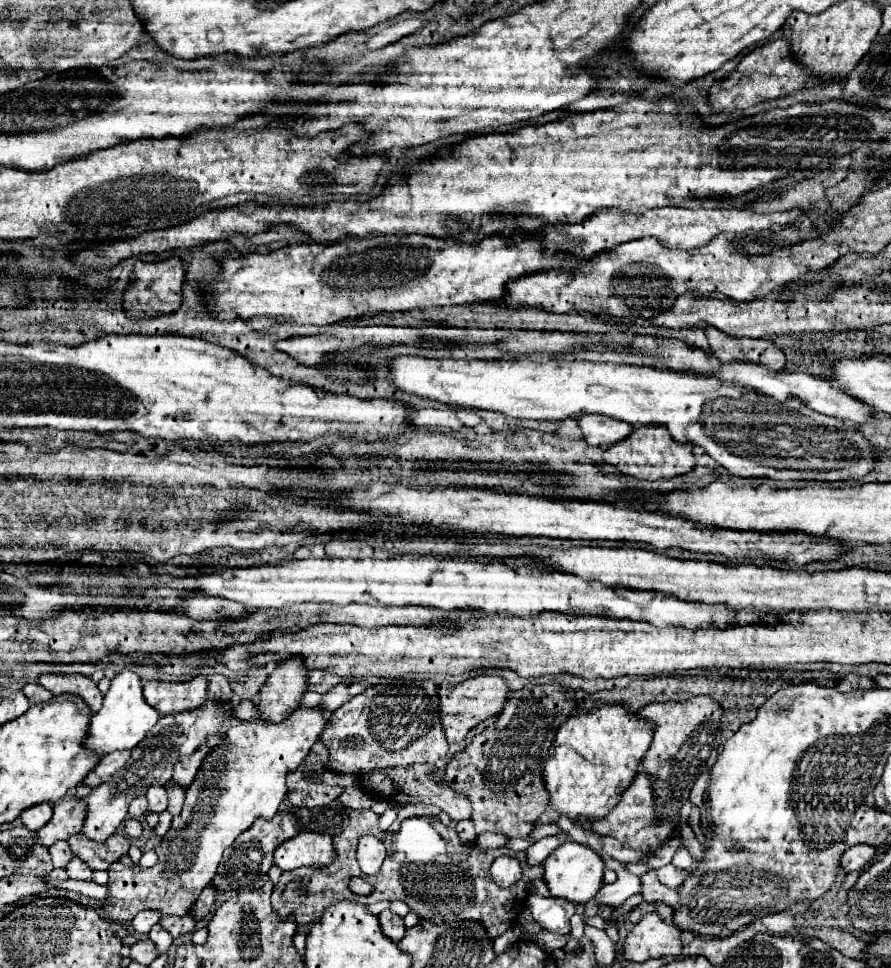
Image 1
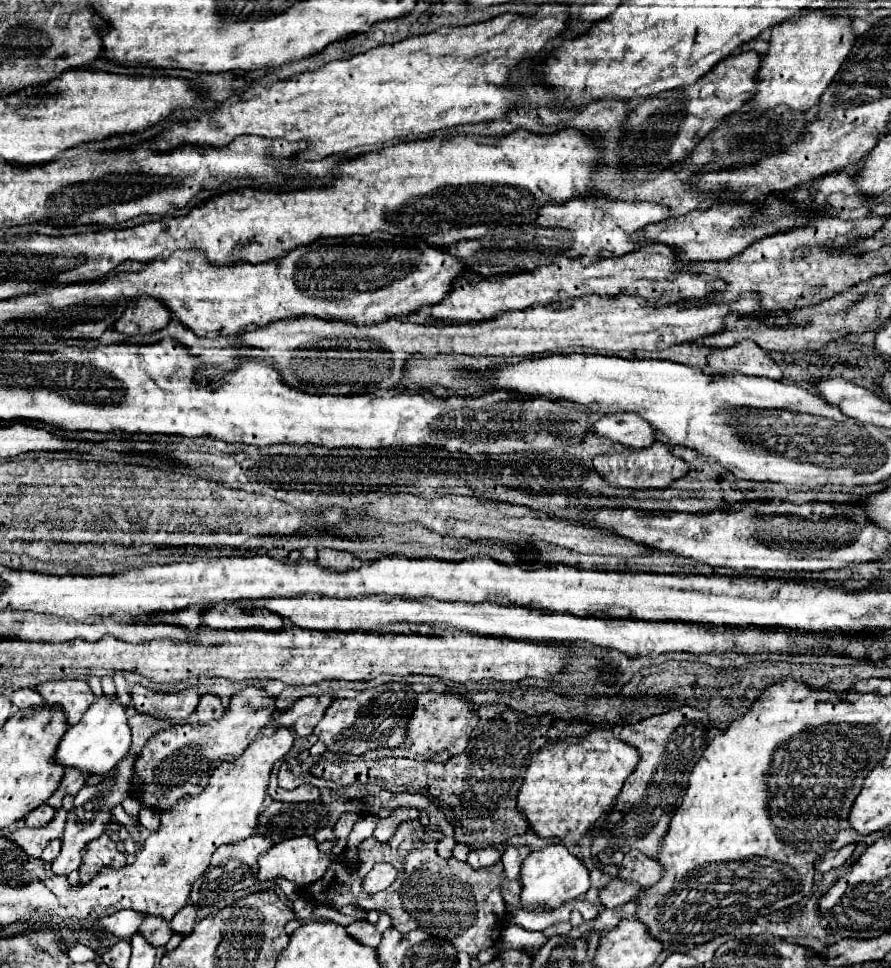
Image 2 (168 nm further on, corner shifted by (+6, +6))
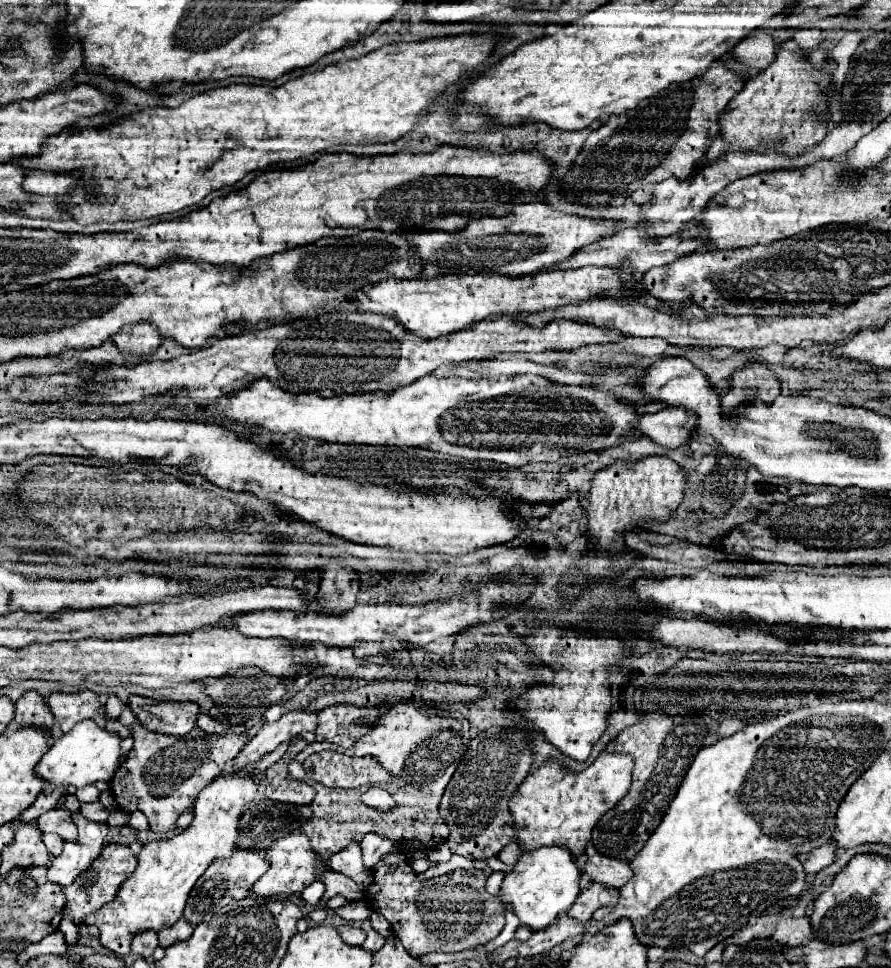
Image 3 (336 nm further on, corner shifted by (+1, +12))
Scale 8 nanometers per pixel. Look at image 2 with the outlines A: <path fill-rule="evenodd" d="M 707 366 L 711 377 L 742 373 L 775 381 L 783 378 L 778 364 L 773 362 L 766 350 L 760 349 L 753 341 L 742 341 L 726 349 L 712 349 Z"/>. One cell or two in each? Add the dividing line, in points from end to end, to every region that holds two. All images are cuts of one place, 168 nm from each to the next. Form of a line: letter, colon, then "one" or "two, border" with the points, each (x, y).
A: one

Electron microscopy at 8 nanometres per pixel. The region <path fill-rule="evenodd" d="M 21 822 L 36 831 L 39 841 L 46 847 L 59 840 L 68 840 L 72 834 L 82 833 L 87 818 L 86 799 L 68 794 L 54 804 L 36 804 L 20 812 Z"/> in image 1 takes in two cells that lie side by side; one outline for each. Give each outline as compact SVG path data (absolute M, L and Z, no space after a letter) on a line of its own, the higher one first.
M68 794L52 804L53 815L51 820L36 830L39 841L46 847L59 840L68 840L72 834L82 833L87 818L86 799L77 798L77 795Z
M43 803L36 804L26 808L26 810L20 812L19 818L26 828L29 830L40 830L42 826L45 826L53 815L53 807L51 804Z

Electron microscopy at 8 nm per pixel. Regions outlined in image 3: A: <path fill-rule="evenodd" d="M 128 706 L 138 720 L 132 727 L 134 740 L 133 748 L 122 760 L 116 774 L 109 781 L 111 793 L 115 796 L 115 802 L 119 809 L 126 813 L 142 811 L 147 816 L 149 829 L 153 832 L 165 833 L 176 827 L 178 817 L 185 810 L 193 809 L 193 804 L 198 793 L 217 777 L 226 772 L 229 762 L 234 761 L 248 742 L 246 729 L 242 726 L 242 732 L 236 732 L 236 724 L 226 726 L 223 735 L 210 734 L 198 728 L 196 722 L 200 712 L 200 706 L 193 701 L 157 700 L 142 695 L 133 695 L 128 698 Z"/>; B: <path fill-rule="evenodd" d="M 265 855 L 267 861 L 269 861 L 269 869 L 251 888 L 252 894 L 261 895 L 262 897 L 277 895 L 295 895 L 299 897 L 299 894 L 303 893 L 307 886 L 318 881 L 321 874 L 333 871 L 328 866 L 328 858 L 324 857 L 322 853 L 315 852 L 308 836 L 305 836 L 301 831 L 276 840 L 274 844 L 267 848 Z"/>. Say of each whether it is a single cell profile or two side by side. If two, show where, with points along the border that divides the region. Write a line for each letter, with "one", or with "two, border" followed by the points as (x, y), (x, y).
A: two, border (138, 723), (148, 730), (173, 735), (184, 735), (195, 726)
B: one

